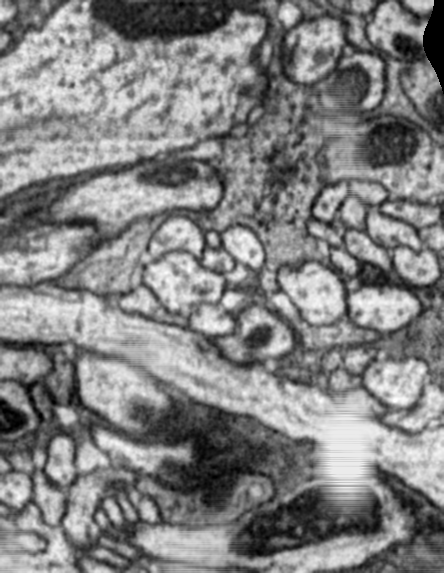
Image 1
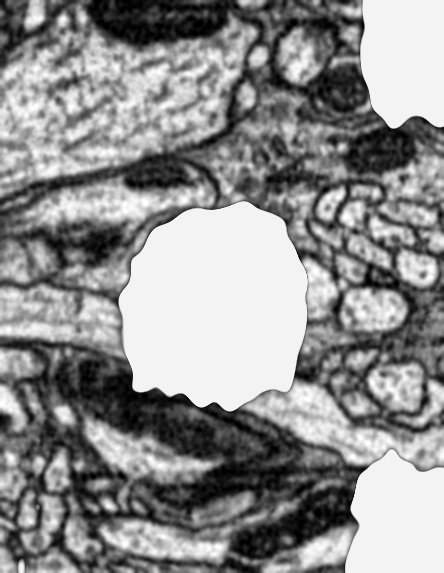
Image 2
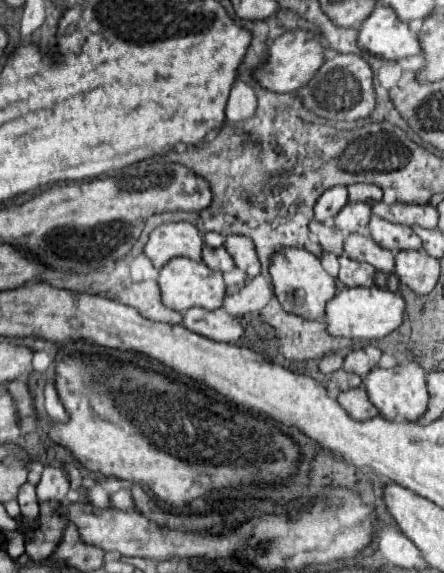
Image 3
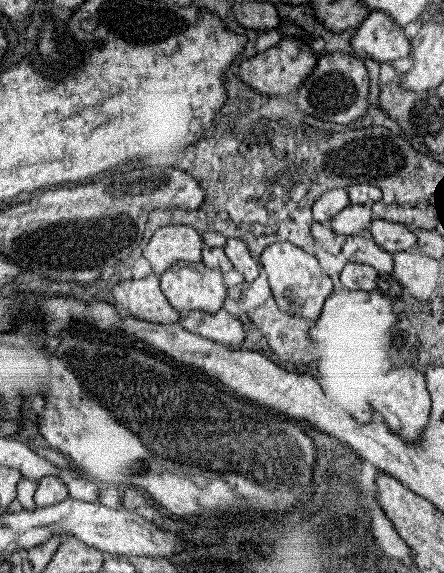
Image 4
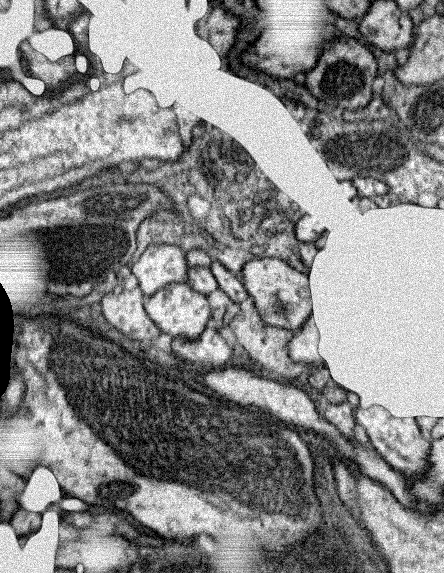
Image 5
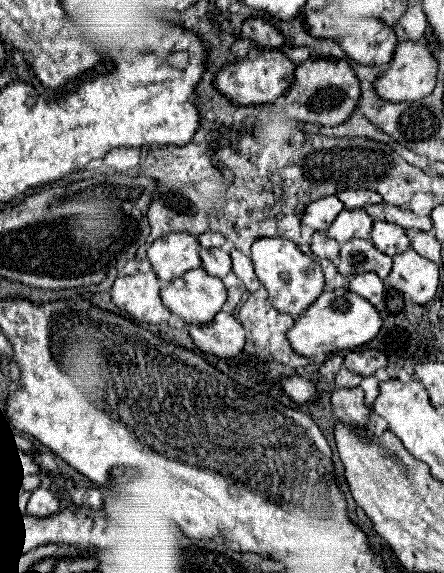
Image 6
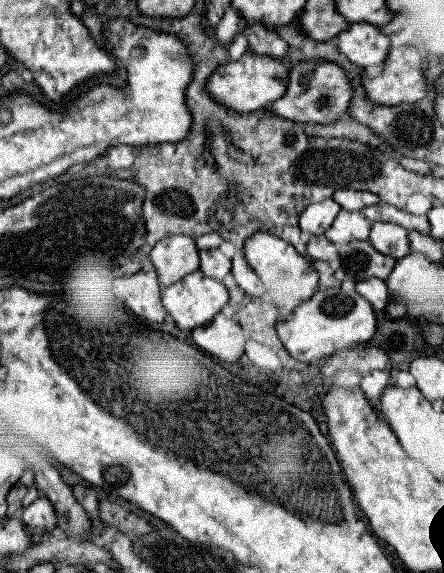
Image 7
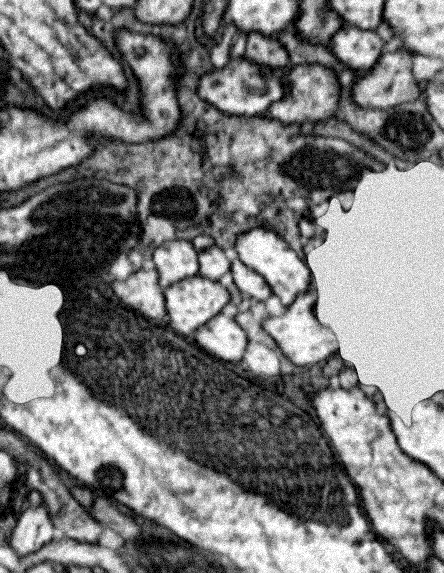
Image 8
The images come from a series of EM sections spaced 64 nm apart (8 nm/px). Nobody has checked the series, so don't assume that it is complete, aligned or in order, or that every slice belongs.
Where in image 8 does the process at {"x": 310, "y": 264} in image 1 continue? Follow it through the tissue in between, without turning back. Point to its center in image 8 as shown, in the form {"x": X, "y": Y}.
{"x": 262, "y": 250}

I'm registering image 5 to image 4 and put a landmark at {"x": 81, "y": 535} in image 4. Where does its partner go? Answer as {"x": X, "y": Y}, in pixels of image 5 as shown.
{"x": 62, "y": 558}

